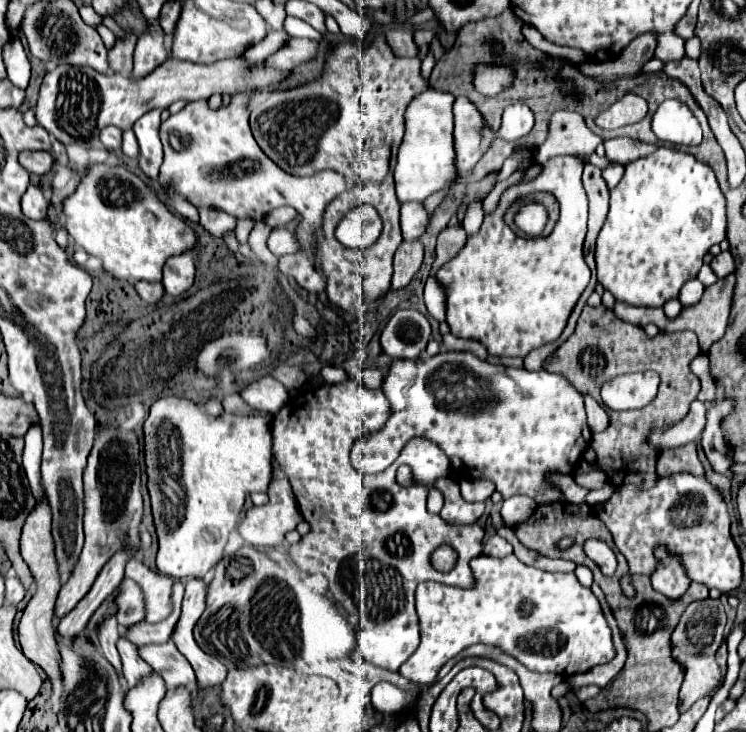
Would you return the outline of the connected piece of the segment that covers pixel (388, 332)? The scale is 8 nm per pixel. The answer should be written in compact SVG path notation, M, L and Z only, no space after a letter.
M415 309L397 311L381 333L381 347L393 359L417 359L431 335L427 317Z

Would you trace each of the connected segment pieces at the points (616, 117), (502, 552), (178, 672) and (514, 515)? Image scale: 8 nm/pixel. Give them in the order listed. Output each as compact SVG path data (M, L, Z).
M625 95L623 99L619 99L617 103L613 103L607 111L603 111L597 117L597 127L601 129L619 129L623 125L631 125L641 121L647 115L647 103L641 97L633 97L633 95Z
M493 535L493 537L489 537L489 539L485 541L483 553L485 553L485 555L493 555L493 557L505 557L505 555L511 553L511 545L509 545L509 541L505 541L503 537Z
M173 641L161 645L143 645L139 649L141 657L165 679L169 691L175 691L177 687L189 687L197 681L193 667Z
M521 495L511 497L511 499L505 499L503 505L501 505L501 517L503 517L505 525L521 523L527 517L531 517L533 511L535 511L533 501L529 501L529 497L521 497Z

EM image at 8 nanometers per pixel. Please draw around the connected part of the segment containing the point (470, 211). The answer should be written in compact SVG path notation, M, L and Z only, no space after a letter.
M471 201L467 205L465 211L465 219L463 219L463 229L467 235L475 235L479 231L483 223L483 209L481 209L481 201Z

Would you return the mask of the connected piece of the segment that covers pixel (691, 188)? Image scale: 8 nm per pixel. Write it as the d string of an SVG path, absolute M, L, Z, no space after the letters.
M661 147L629 163L621 183L611 189L609 215L595 247L597 278L619 301L641 307L663 307L669 299L679 297L683 283L697 277L703 257L713 245L726 239L726 229L726 201L711 167L697 161L691 153Z

